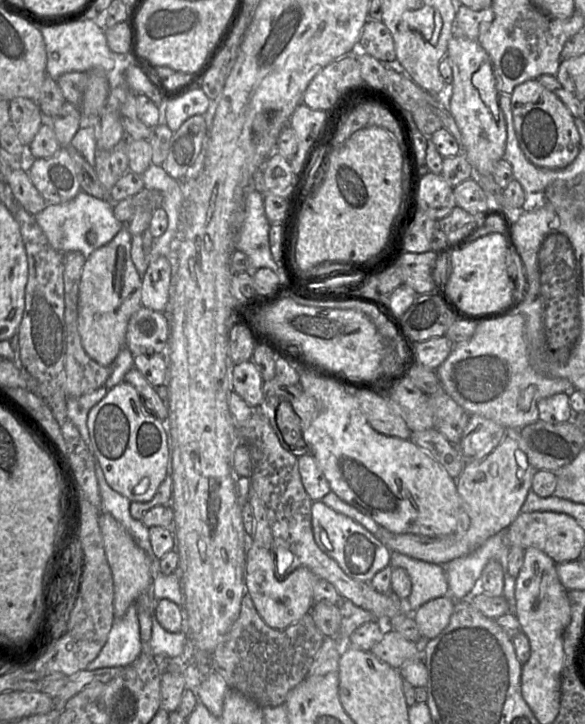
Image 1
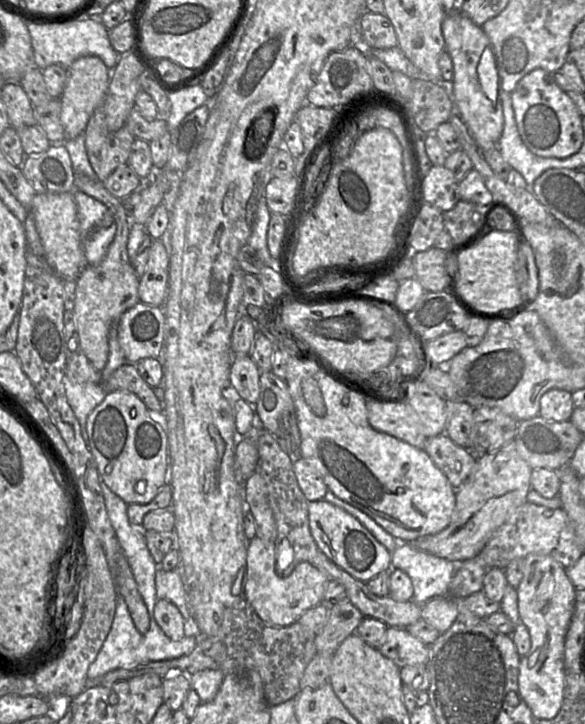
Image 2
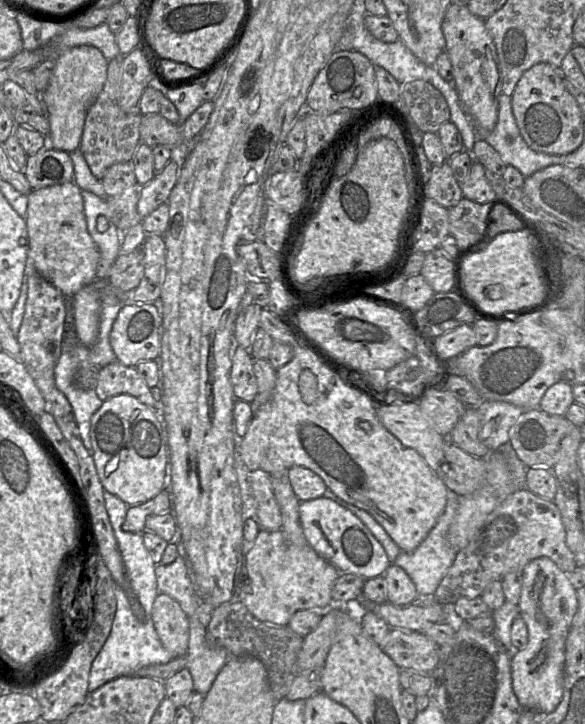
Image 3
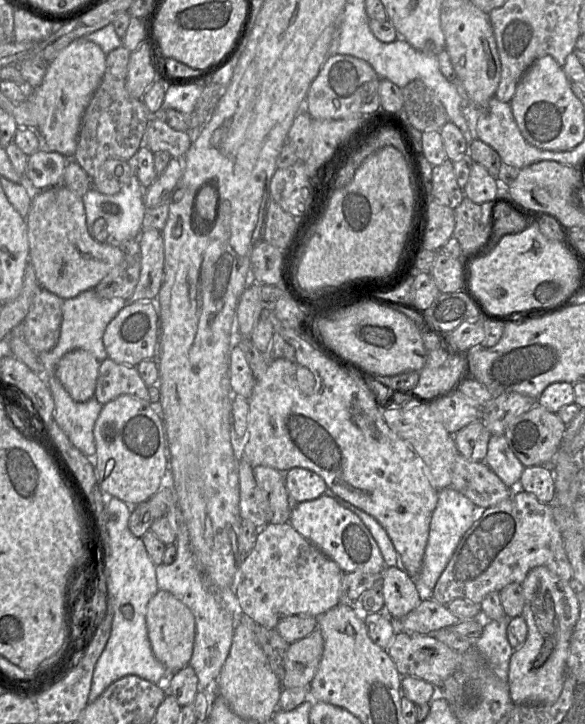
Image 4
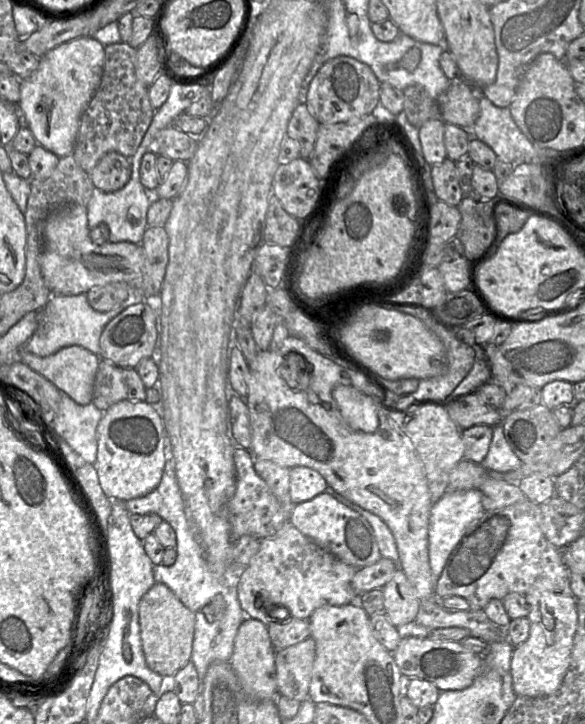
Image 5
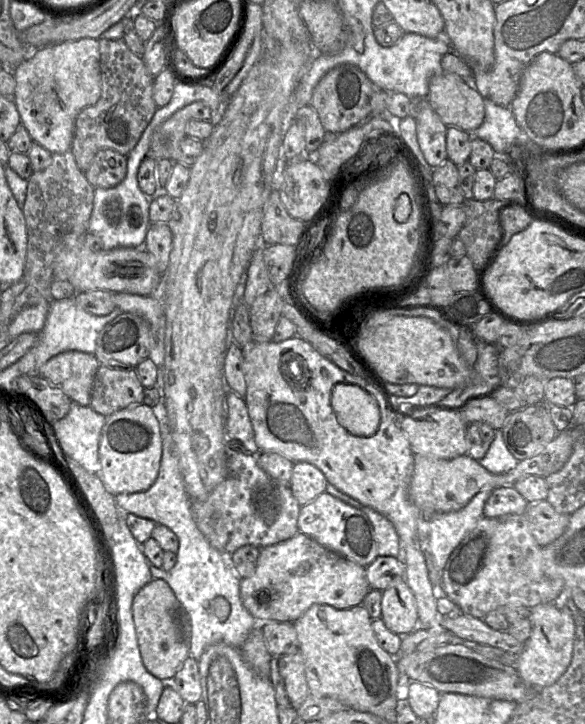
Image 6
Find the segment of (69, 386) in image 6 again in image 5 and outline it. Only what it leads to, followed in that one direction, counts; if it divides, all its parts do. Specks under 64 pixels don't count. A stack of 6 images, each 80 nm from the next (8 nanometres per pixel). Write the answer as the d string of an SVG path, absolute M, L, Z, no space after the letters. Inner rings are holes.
M78 345L60 349L56 353L40 357L20 349L20 359L28 367L49 380L61 393L66 393L79 405L88 405L93 400L94 382L101 357Z

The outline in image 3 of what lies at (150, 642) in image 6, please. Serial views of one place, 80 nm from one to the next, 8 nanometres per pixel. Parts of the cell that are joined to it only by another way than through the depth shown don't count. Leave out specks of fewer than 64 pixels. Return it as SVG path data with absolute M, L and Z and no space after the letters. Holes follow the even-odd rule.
M159 593L153 602L152 620L159 640L173 658L186 655L189 643L189 619L179 603Z

